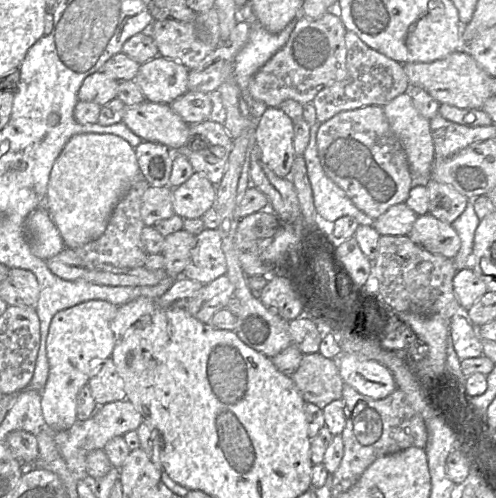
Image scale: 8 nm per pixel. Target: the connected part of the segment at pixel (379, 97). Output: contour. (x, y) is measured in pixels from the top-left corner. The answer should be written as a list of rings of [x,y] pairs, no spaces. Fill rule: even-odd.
[[[352,31],[346,32],[345,44],[348,77],[344,81],[325,86],[312,100],[317,120],[320,123],[326,122],[342,111],[355,110],[365,106],[383,107],[411,89],[403,64],[369,47]]]

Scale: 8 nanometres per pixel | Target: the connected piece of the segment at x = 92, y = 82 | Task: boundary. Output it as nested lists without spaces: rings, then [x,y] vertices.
[[[100,70],[87,76],[78,91],[79,101],[90,101],[104,106],[117,97],[118,83]]]

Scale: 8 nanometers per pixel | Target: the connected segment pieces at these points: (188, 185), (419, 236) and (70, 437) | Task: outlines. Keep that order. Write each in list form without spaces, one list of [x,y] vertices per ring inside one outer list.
[[[195,172],[186,182],[173,189],[173,211],[182,219],[197,219],[213,207],[215,199],[216,186]]]
[[[432,214],[419,215],[408,234],[425,250],[454,259],[461,248],[461,239],[454,227]]]
[[[129,400],[114,401],[98,407],[89,419],[77,421],[66,431],[54,433],[55,442],[68,470],[77,481],[80,481],[88,478],[86,457],[89,452],[103,449],[106,443],[116,436],[123,436],[129,431],[136,431],[142,422],[141,414]]]

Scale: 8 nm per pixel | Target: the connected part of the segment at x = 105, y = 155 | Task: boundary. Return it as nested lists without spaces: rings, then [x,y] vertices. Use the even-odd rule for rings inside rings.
[[[80,133],[73,135],[55,160],[43,206],[57,226],[66,247],[76,249],[98,239],[106,230],[117,203],[140,178],[144,178],[133,148],[114,134]]]

